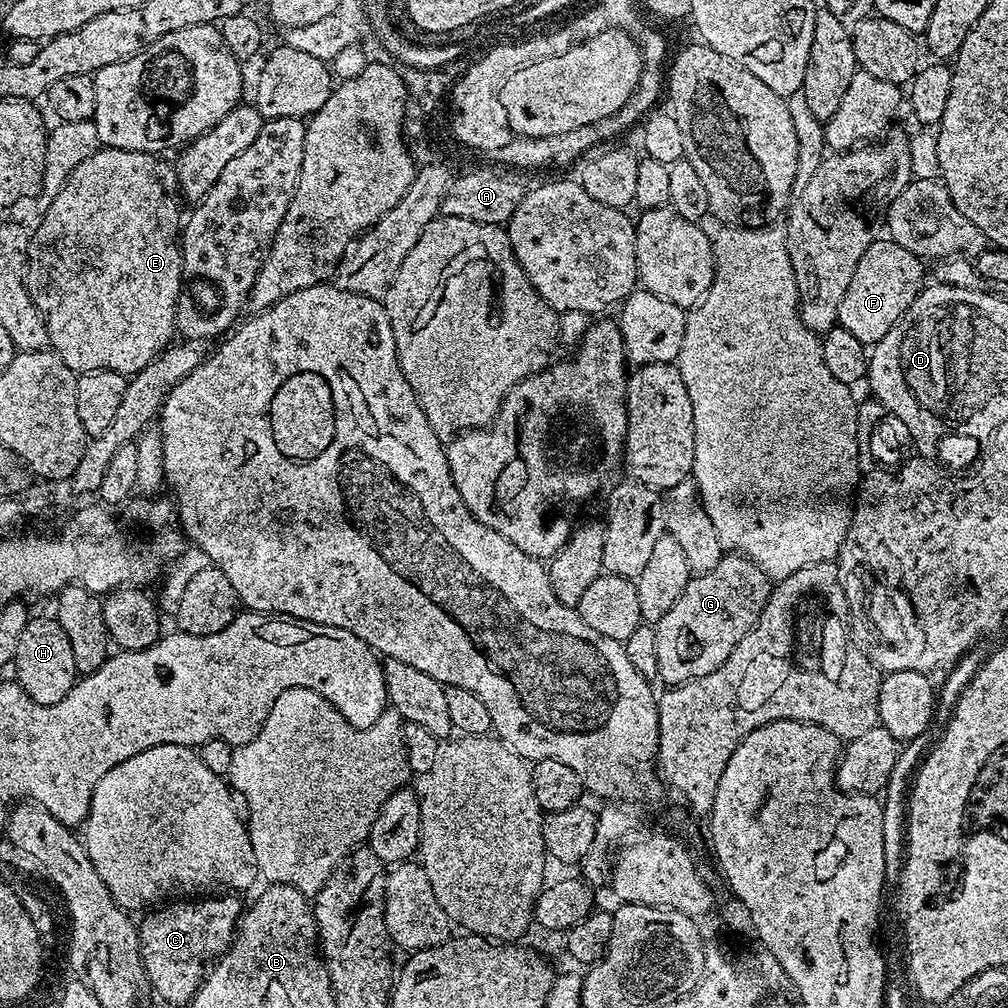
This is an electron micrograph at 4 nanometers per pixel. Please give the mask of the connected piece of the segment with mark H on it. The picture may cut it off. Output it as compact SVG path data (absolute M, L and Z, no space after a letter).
M33 615L29 619L22 638L18 638L15 668L15 679L35 704L57 704L70 694L78 679L74 649L70 647L70 638L66 638L66 630L51 615Z

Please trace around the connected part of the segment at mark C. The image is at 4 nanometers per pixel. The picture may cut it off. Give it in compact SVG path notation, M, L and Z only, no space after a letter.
M217 894L211 898L184 898L179 902L168 902L163 906L157 907L155 910L149 911L148 916L143 921L139 921L138 927L140 930L140 956L144 960L144 973L148 975L148 982L151 991L156 991L162 999L168 1004L180 1004L180 1006L187 1006L188 1003L194 998L194 994L200 988L200 982L206 975L206 966L211 965L213 961L224 955L228 950L229 944L232 942L233 936L236 934L237 927L242 917L242 908L240 910L240 904L235 895L232 894Z

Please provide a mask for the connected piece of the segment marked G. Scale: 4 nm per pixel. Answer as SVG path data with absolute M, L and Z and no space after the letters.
M726 554L714 566L714 570L706 570L693 575L689 579L686 590L678 594L678 602L662 614L662 618L655 621L656 637L658 638L658 670L656 676L664 679L665 685L685 684L694 678L702 678L706 674L714 674L726 658L750 634L750 630L758 622L762 610L766 606L768 596L772 593L773 581L768 579L768 575L759 568L753 560L739 554Z

